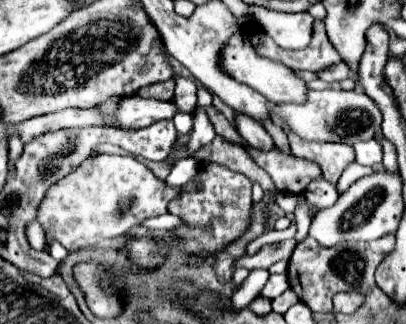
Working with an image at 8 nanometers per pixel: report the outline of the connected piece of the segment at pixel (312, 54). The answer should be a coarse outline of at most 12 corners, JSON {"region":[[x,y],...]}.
{"region":[[315,20],[307,48],[287,52],[261,34],[257,52],[290,68],[317,72],[341,62]]}

